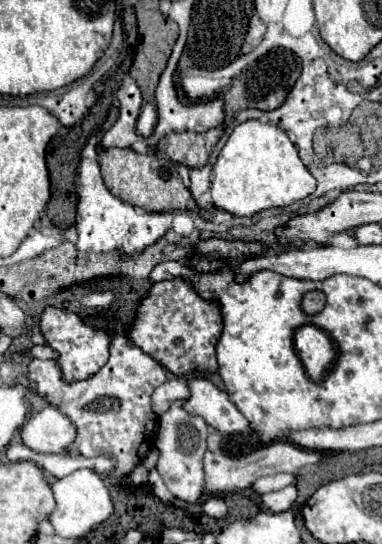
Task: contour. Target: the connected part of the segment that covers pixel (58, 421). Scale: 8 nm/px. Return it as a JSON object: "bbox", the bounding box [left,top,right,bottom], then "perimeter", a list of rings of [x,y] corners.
{"bbox":[20,406,76,454],"perimeter":[[[56,406],[34,412],[20,432],[24,444],[42,454],[68,454],[68,446],[76,438],[72,420]]]}

